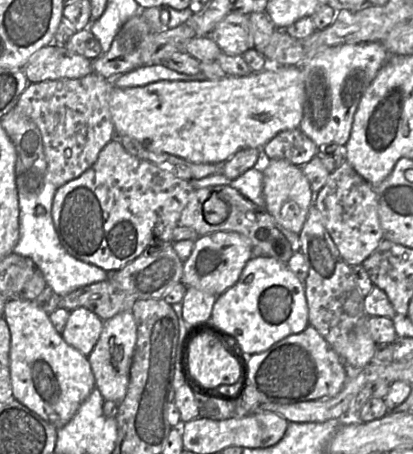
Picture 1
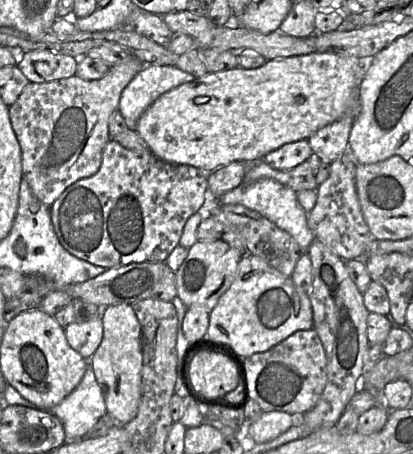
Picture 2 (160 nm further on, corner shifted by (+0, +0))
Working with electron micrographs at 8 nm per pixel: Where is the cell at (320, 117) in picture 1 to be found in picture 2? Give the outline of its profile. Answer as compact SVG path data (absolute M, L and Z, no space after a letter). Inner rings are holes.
M346 114L339 120L318 130L307 139L312 152L328 164L337 160L348 146L353 123L354 115Z

